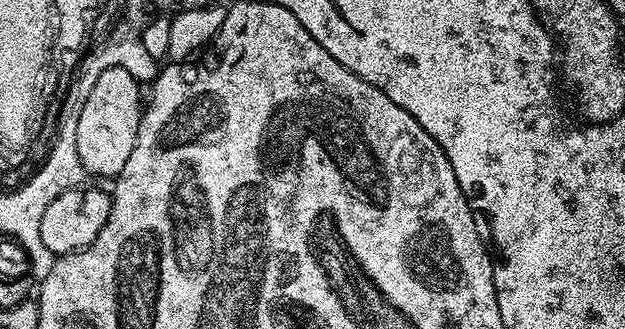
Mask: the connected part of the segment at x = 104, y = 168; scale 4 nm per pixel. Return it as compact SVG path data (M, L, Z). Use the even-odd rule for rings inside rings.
M110 67L101 74L100 78L97 78L97 83L93 86L93 91L89 94L88 101L85 102L85 107L78 116L75 131L78 157L81 158L84 171L88 175L114 178L124 169L125 163L133 152L142 116L143 94L140 94L139 88L141 88L140 83L124 67Z

